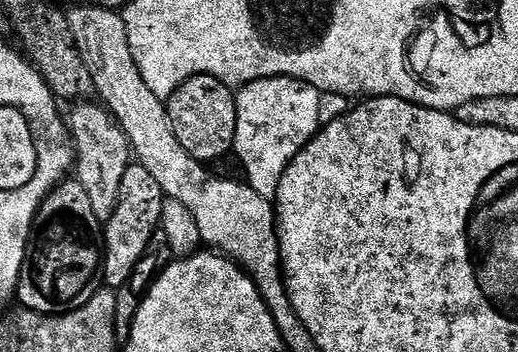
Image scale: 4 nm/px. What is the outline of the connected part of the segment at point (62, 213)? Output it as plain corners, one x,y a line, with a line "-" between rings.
66,179
47,193
47,198
35,213
31,238
27,241
27,255
19,273
18,305
22,309
36,310
42,314
67,314
71,310
81,308
81,304
89,304
89,300
93,300
95,293
100,290
102,268
101,224
93,213
85,188
81,188
78,179

